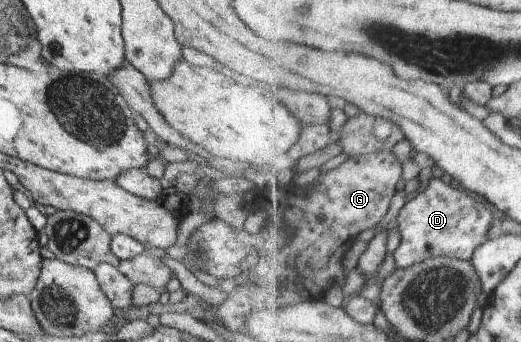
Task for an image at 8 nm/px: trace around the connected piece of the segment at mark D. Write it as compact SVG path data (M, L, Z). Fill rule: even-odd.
M426 174L417 196L406 203L396 218L400 230L401 244L396 250L395 264L409 268L430 258L448 257L472 261L478 246L488 238L488 230L494 224L494 212L482 200L470 196L461 186L450 186L448 182Z

